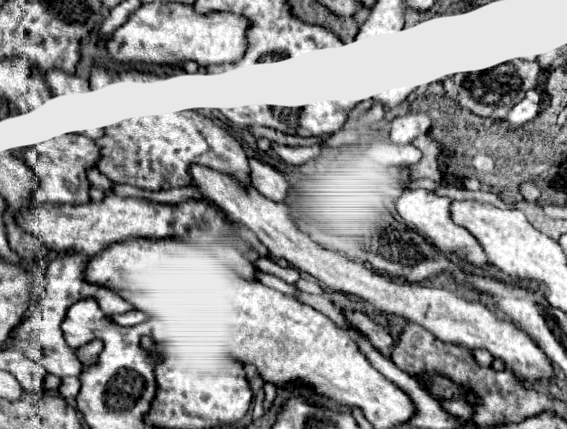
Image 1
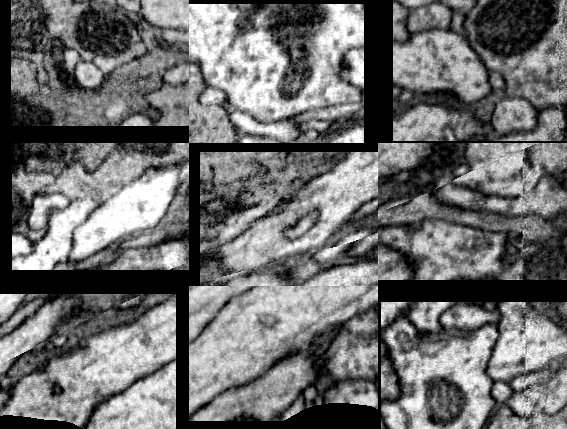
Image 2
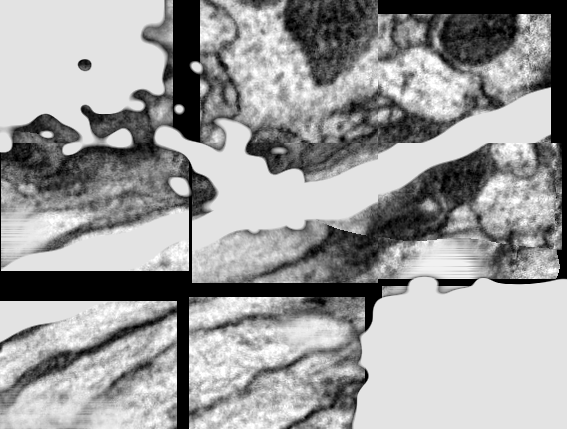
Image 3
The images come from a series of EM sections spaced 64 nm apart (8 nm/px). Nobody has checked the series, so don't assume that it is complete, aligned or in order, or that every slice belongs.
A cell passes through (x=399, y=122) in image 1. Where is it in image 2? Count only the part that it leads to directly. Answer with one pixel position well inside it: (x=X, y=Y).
(x=185, y=72)

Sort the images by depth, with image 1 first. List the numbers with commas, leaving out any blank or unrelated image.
1, 2, 3

